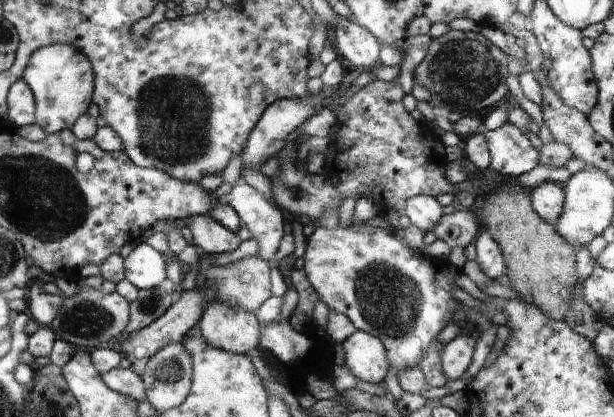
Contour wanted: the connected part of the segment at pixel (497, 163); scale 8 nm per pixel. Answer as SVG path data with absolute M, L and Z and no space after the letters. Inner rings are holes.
M506 121L500 128L489 131L482 129L483 135L486 137L491 163L489 168L502 174L502 176L516 176L517 178L524 172L531 172L532 168L538 164L538 148L534 150L534 146L530 144L530 140L526 138L526 132Z

